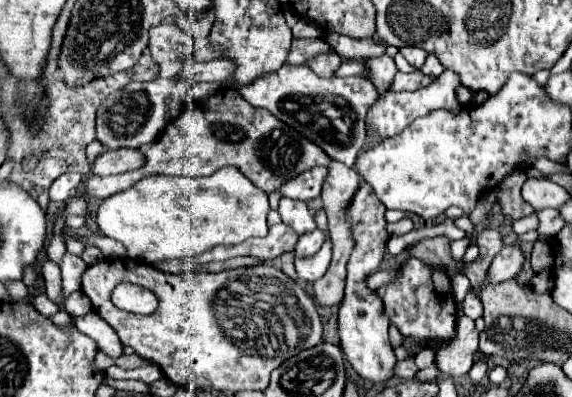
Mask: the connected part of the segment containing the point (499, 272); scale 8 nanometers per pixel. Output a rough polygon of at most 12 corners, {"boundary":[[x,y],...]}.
{"boundary":[[518,244],[504,246],[488,272],[490,284],[514,278],[526,256]]}

